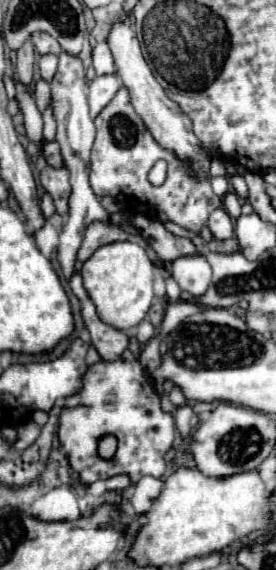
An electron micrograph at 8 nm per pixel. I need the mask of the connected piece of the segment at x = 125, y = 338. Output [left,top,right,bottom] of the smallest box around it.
[69,270,131,362]

